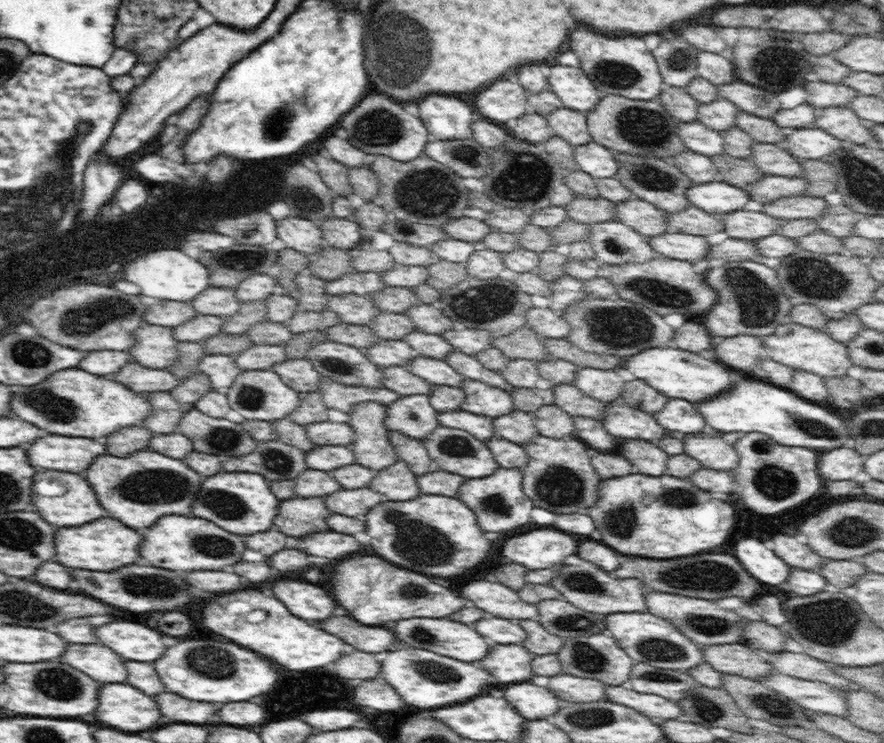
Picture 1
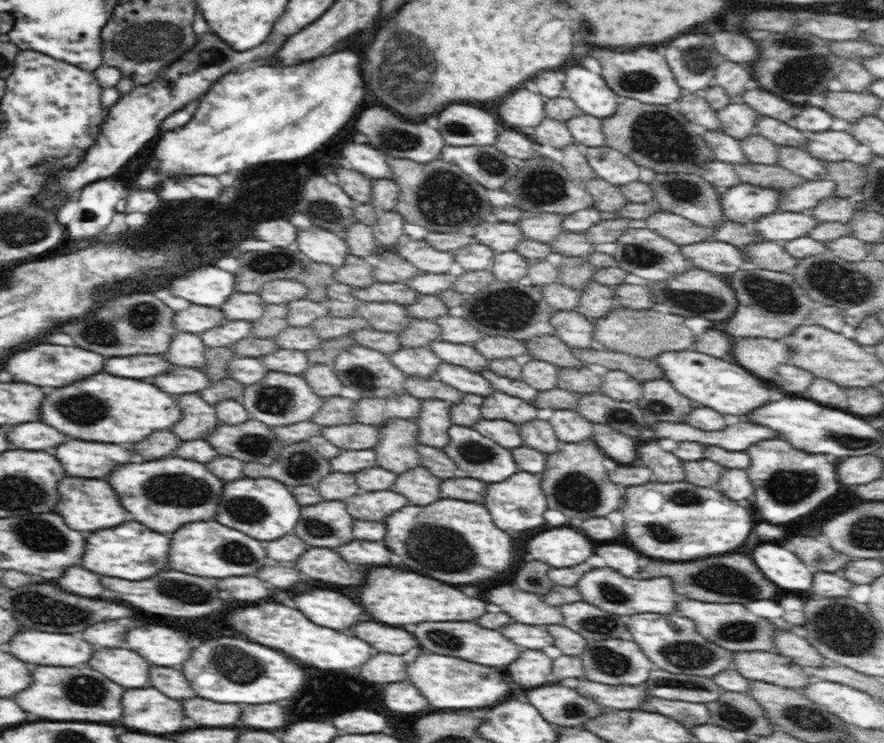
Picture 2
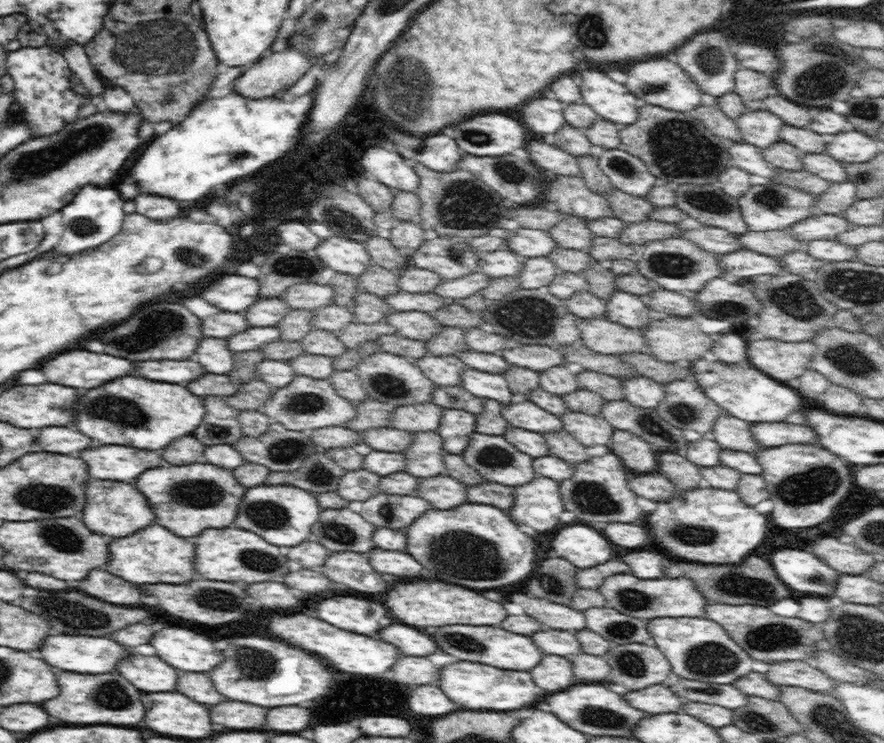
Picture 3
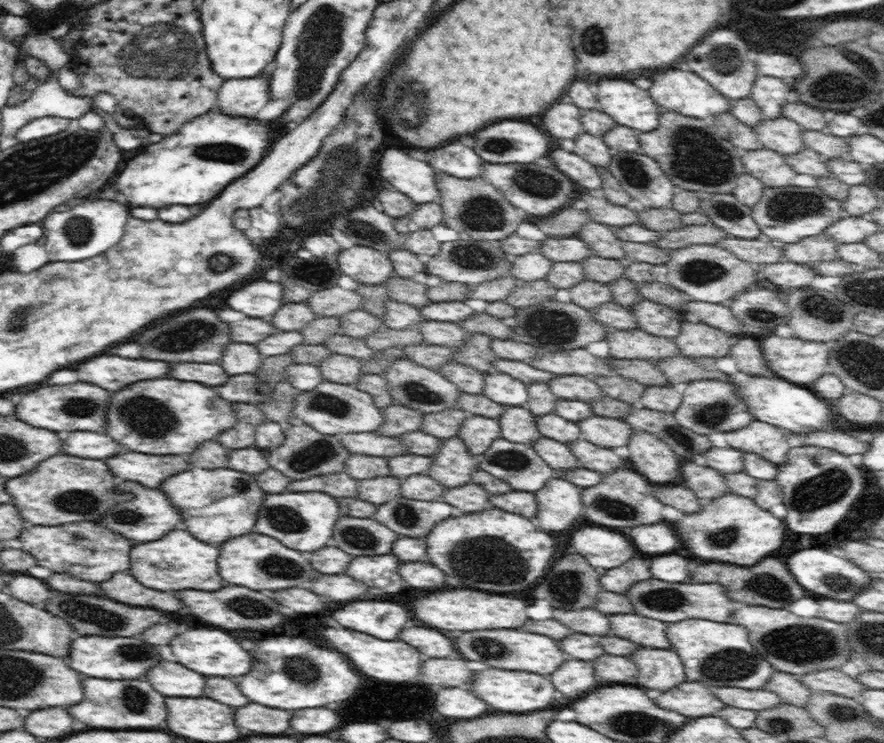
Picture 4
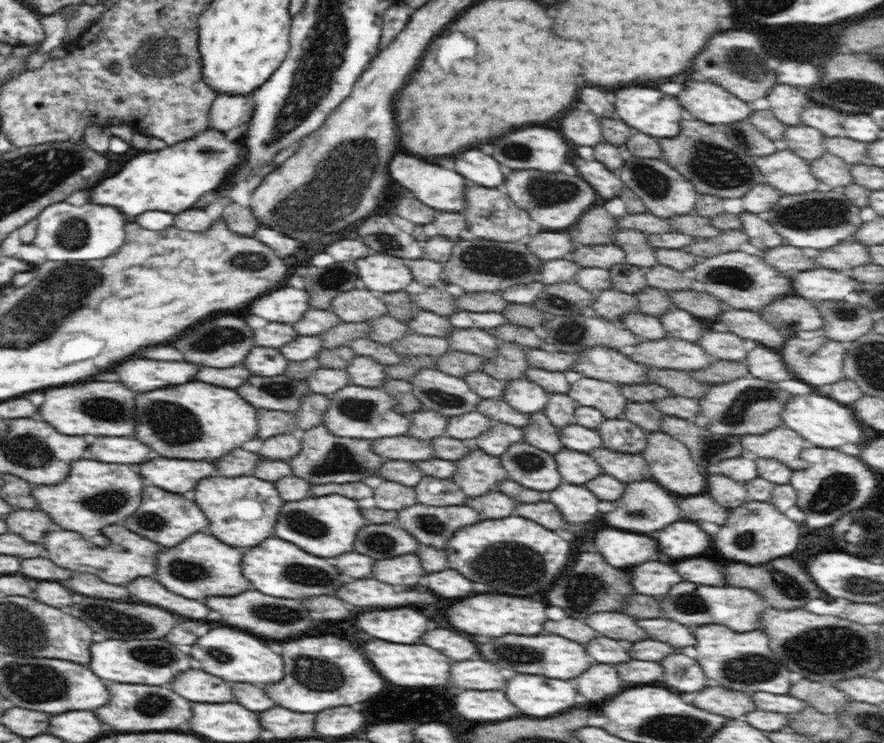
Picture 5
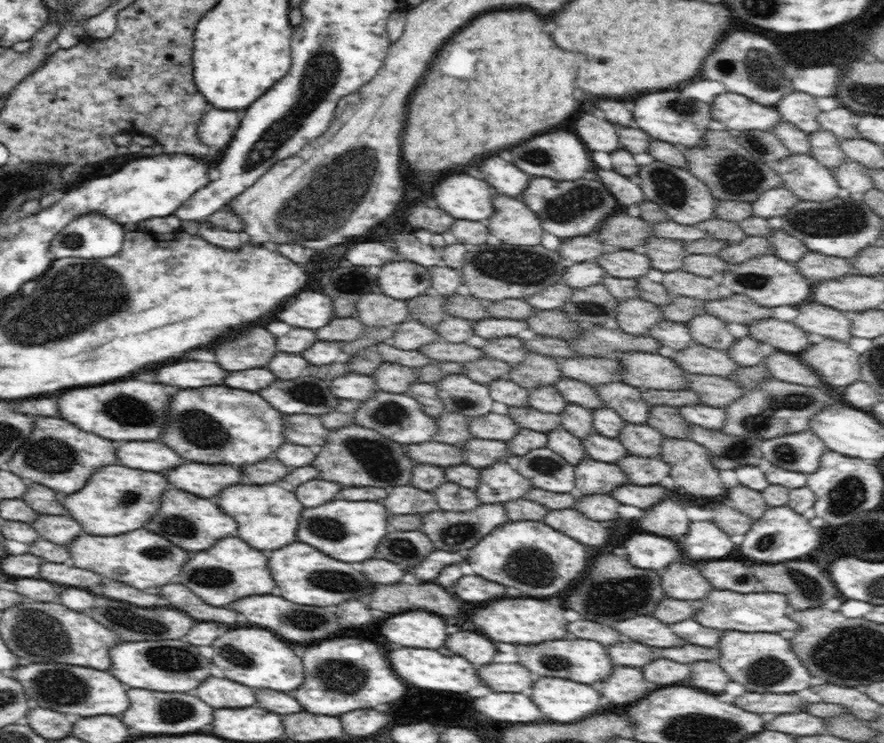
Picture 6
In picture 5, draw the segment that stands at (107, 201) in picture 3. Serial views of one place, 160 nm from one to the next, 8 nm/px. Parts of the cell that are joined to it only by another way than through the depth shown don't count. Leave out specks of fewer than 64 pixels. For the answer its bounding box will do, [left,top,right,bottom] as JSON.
[34,201,126,261]

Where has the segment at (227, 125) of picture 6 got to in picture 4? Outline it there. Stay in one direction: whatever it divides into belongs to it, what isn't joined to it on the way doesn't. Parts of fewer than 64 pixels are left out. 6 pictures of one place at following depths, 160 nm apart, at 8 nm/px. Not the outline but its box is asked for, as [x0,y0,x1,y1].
[217,70,270,118]

